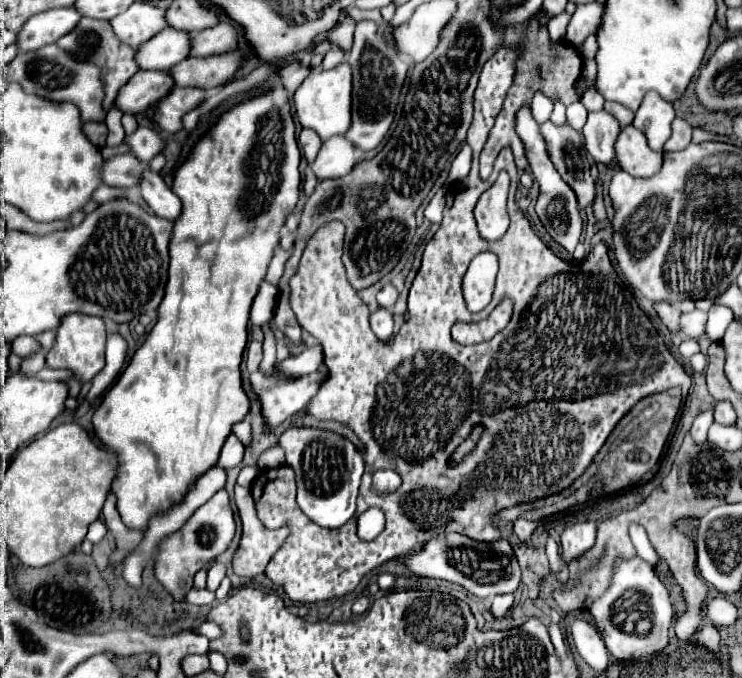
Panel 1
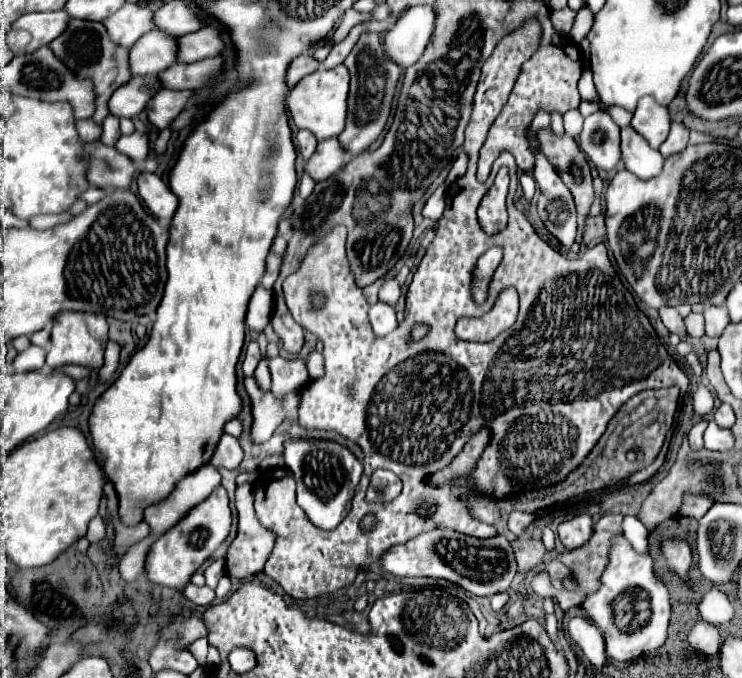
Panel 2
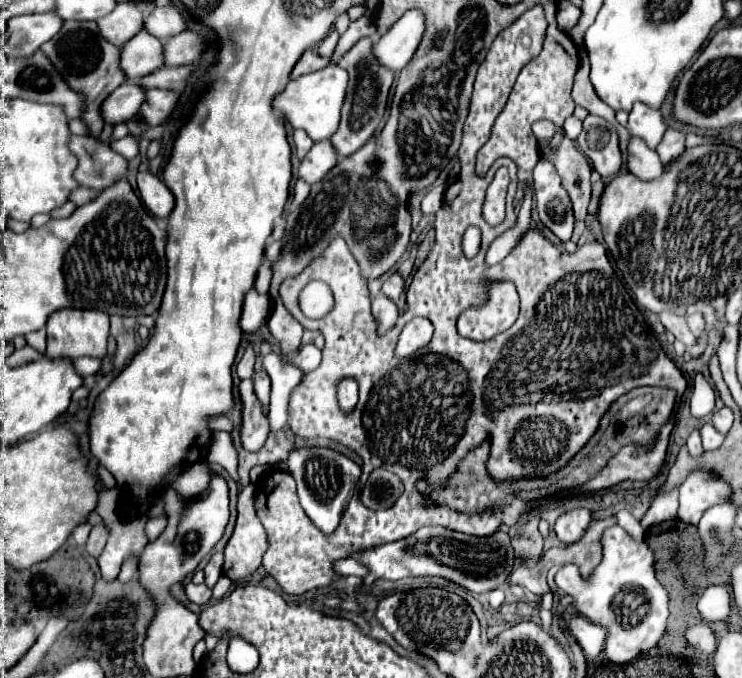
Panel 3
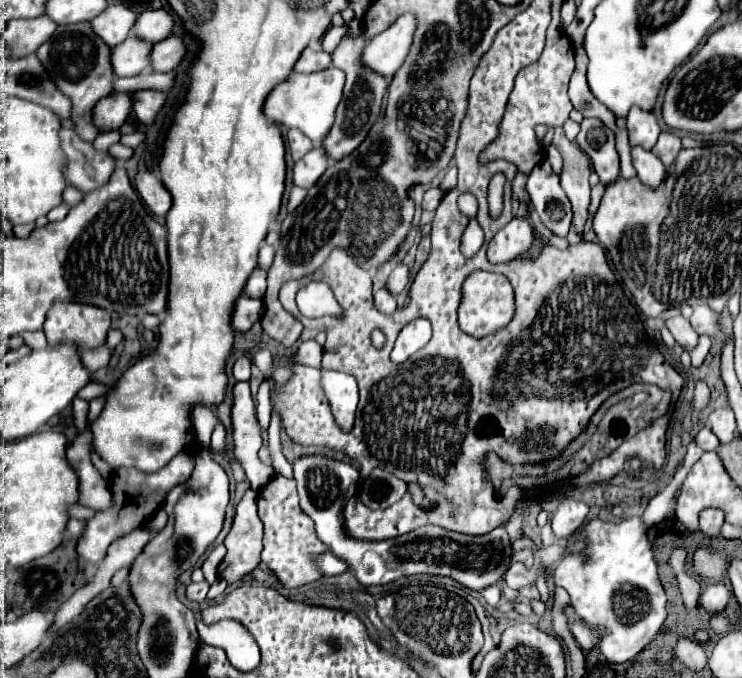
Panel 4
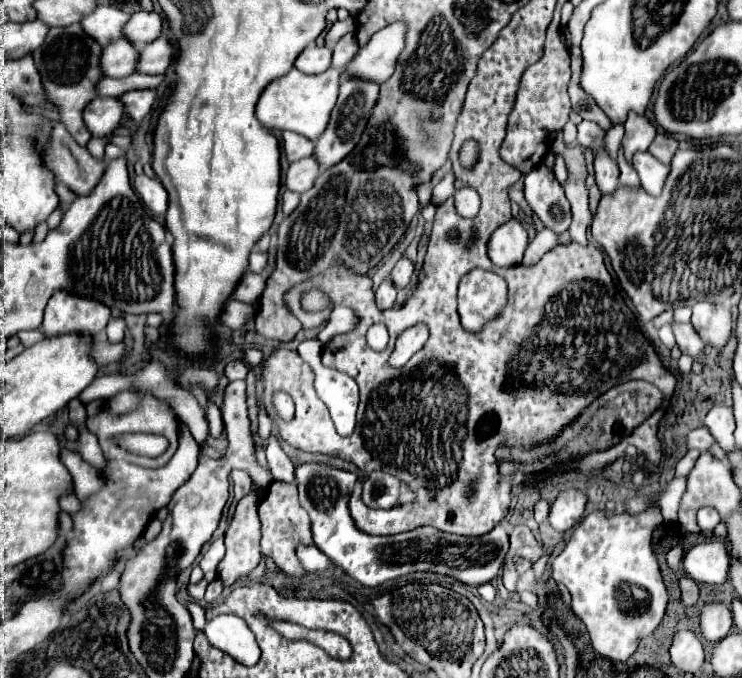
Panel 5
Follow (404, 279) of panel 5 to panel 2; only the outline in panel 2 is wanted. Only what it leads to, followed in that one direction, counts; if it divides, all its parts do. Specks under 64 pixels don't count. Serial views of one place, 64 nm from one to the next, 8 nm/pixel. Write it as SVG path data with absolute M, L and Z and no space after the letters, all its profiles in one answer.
M394 278L386 280L382 284L382 288L380 288L380 300L390 304L390 306L394 306L398 302L398 298L400 298L400 284Z

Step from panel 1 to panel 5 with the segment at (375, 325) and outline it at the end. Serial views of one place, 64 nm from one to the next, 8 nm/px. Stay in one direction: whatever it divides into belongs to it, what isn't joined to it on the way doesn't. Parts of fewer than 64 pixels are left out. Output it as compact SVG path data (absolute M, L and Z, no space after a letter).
M384 280L376 290L376 306L380 310L388 310L394 306L394 300L396 300L396 288L392 286L390 280Z

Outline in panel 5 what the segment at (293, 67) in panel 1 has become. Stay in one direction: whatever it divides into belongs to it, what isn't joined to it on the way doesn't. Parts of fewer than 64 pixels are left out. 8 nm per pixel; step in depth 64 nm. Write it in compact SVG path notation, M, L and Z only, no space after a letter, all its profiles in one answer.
M308 46L302 50L302 54L296 58L296 68L304 74L320 74L330 68L332 50L326 46Z

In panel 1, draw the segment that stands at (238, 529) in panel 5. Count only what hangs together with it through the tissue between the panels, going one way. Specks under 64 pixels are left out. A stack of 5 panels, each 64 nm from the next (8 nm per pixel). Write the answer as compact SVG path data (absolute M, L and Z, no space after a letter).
M236 484L234 488L234 500L237 506L238 512L240 512L240 518L242 518L242 538L240 538L240 546L232 558L232 568L238 576L244 576L244 578L254 578L258 574L264 572L264 568L268 566L270 558L276 554L276 550L284 544L284 541L290 534L287 527L277 530L268 530L264 528L264 524L258 520L256 516L256 508L254 498L251 493L250 487L244 487Z

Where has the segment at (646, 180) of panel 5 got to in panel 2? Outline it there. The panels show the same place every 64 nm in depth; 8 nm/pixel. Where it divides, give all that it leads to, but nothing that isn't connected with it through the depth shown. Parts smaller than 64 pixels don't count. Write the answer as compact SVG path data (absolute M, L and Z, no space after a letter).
M632 126L622 128L620 138L622 138L622 144L620 144L622 162L628 172L636 174L642 180L654 178L662 172L662 164L664 164L662 154L650 148L648 142Z

